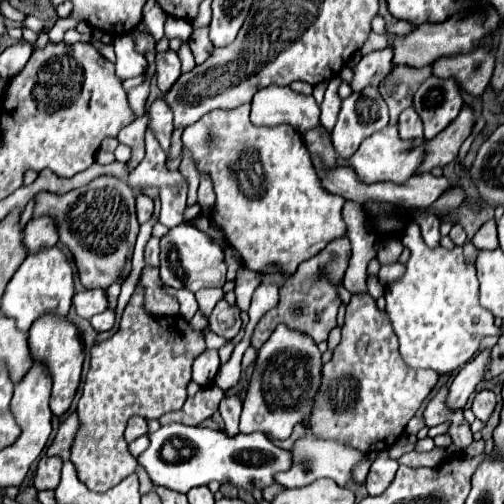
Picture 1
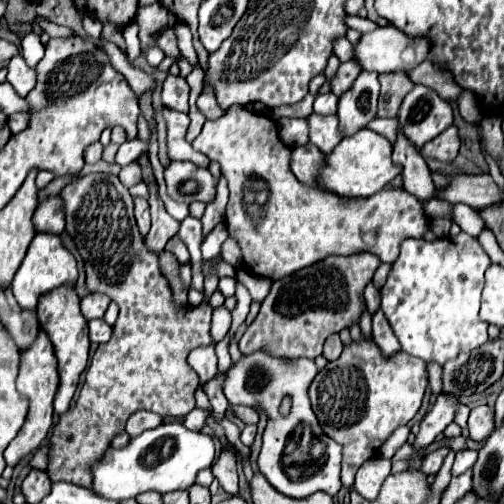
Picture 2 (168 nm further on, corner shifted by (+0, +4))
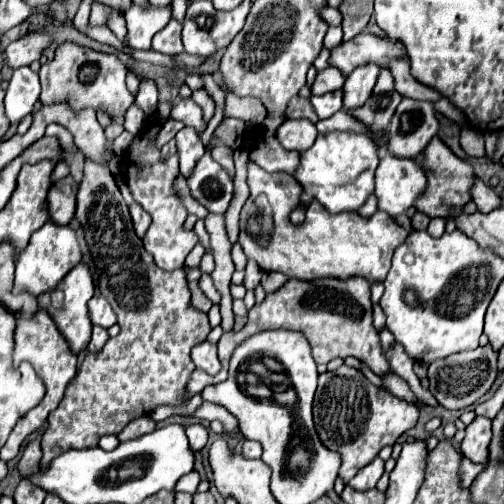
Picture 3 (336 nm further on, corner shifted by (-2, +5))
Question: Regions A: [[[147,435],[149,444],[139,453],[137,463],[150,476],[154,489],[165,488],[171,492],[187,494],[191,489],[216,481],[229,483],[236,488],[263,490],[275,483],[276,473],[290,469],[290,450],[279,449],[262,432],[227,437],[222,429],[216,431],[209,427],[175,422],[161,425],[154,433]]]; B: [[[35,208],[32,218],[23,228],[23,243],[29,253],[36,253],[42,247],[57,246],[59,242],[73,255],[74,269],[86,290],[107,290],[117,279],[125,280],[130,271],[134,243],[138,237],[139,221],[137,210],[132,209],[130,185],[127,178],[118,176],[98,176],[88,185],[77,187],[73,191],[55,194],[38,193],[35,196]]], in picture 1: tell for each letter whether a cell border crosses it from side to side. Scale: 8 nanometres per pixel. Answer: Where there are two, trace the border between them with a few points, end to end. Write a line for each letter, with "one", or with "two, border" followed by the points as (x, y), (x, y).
A: one
B: two, border (33, 216), (47, 214), (56, 225), (59, 241)

